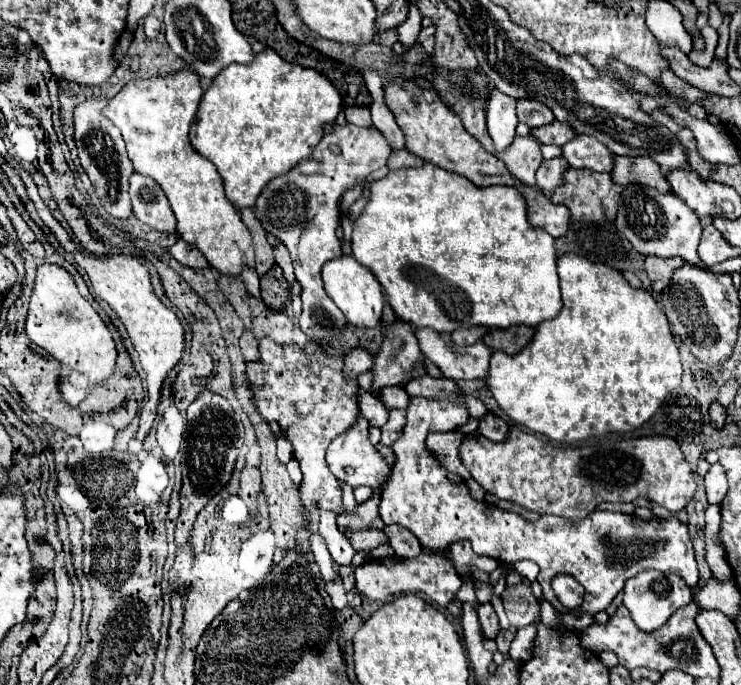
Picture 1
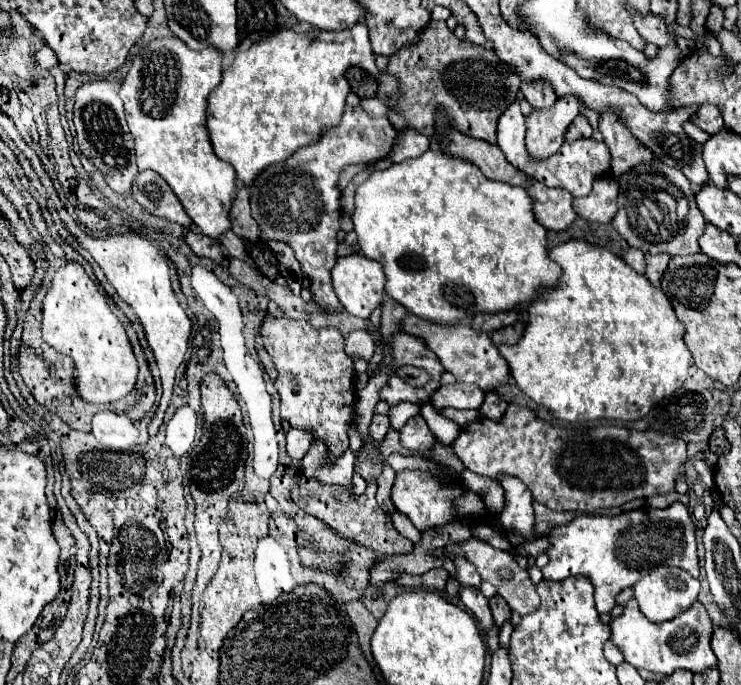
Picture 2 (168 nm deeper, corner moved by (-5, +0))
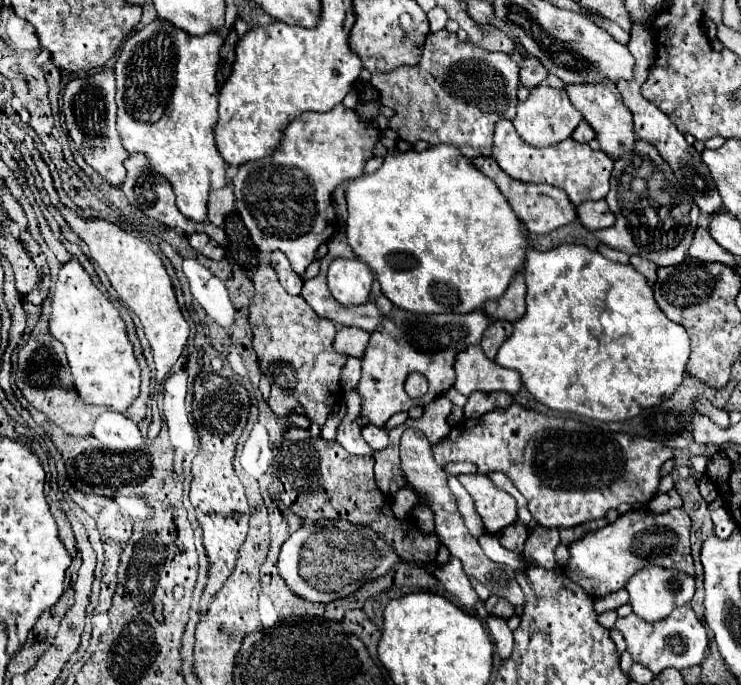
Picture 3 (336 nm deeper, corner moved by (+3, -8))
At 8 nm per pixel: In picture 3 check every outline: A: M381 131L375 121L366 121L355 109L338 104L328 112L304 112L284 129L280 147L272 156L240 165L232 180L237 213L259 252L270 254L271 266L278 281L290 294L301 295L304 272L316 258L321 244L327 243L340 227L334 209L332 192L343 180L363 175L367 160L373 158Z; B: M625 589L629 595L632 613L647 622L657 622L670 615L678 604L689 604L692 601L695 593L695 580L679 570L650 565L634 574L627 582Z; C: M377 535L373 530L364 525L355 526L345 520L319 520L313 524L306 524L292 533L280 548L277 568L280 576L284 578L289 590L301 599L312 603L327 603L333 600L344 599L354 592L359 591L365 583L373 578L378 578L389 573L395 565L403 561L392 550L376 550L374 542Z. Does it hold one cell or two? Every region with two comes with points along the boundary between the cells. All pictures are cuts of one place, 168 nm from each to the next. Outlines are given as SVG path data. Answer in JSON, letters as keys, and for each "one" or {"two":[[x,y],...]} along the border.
{"A":{"two":[[269,253],[273,250],[280,251],[301,277]]},"B":"one","C":"one"}

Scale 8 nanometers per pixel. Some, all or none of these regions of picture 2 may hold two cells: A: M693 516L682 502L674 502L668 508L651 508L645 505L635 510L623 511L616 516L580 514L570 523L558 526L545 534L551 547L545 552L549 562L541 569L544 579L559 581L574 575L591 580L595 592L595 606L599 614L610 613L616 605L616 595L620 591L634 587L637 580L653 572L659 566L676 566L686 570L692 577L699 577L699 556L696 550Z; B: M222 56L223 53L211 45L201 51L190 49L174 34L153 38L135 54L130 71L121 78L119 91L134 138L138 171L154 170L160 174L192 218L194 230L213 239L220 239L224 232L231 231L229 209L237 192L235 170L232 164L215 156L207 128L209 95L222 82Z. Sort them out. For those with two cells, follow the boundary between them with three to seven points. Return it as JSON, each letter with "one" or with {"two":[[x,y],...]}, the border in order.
{"A":"one","B":"one"}

